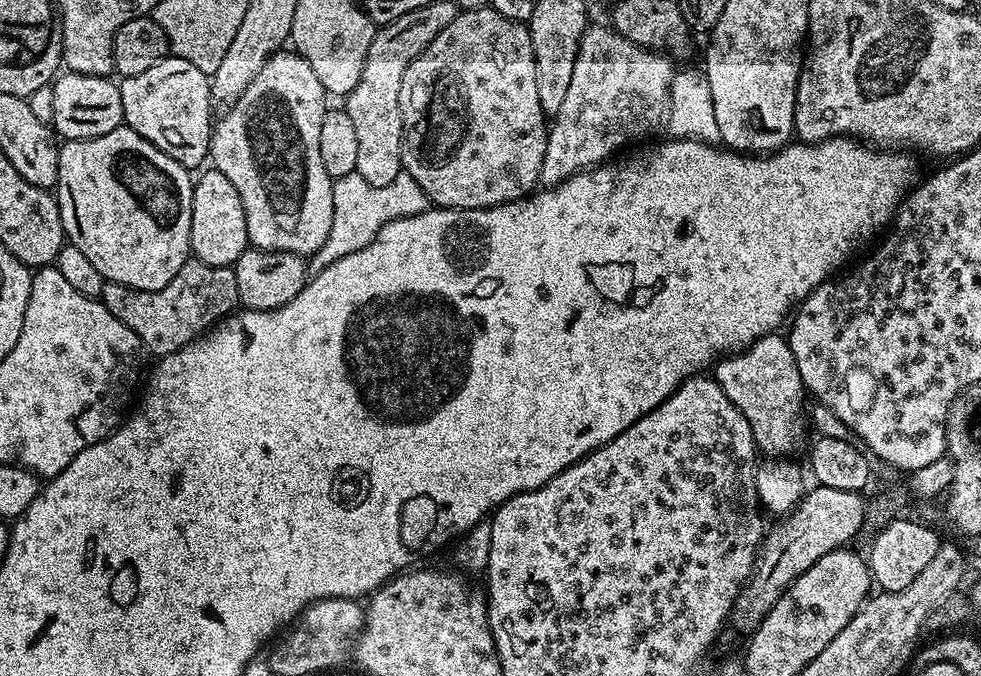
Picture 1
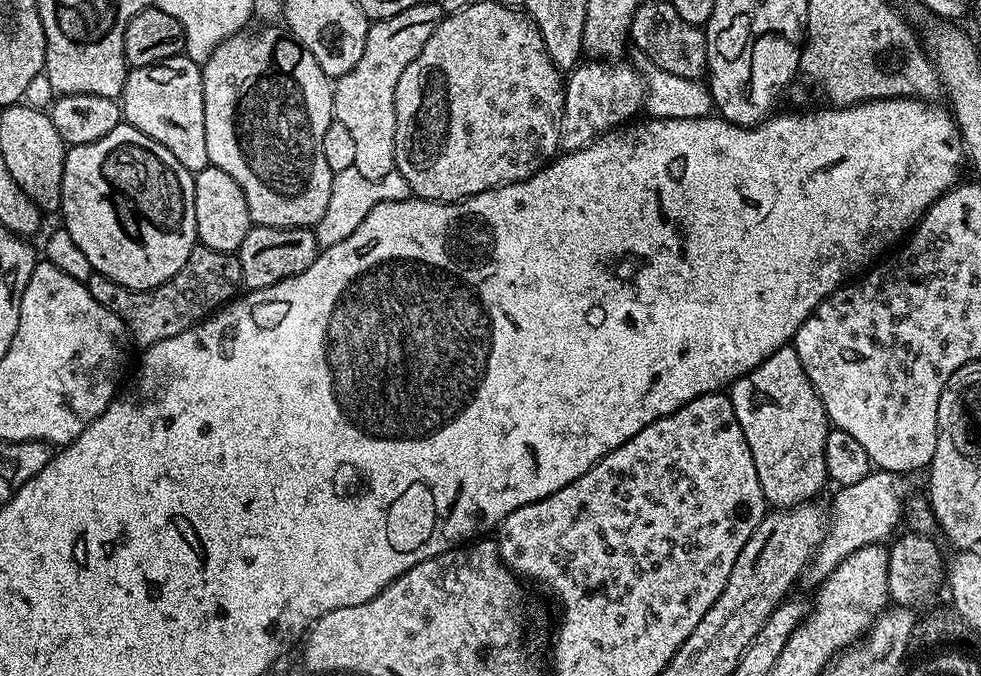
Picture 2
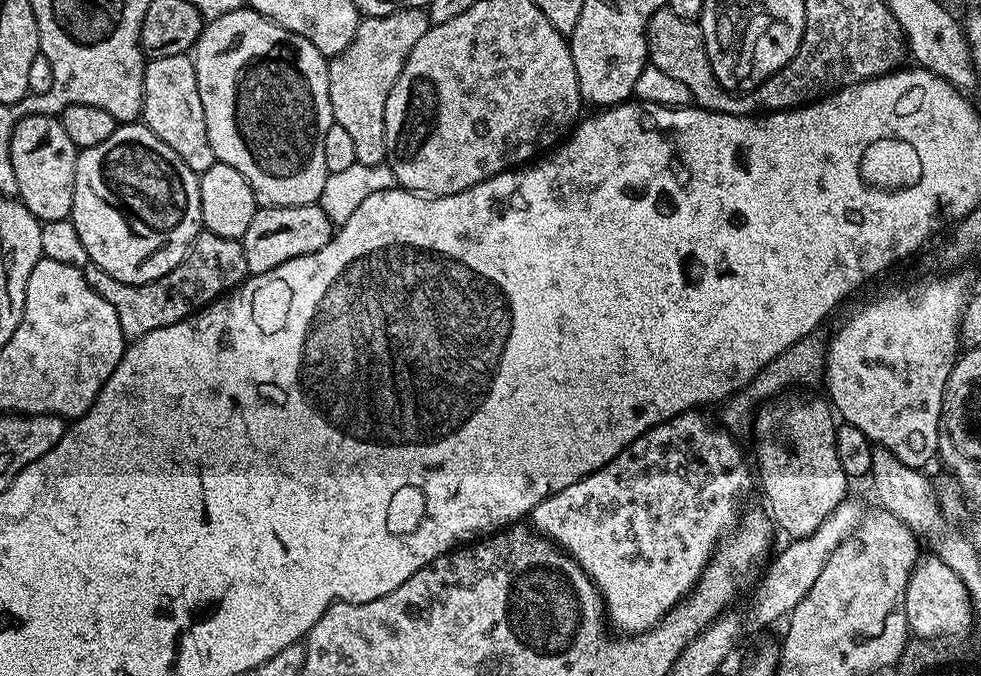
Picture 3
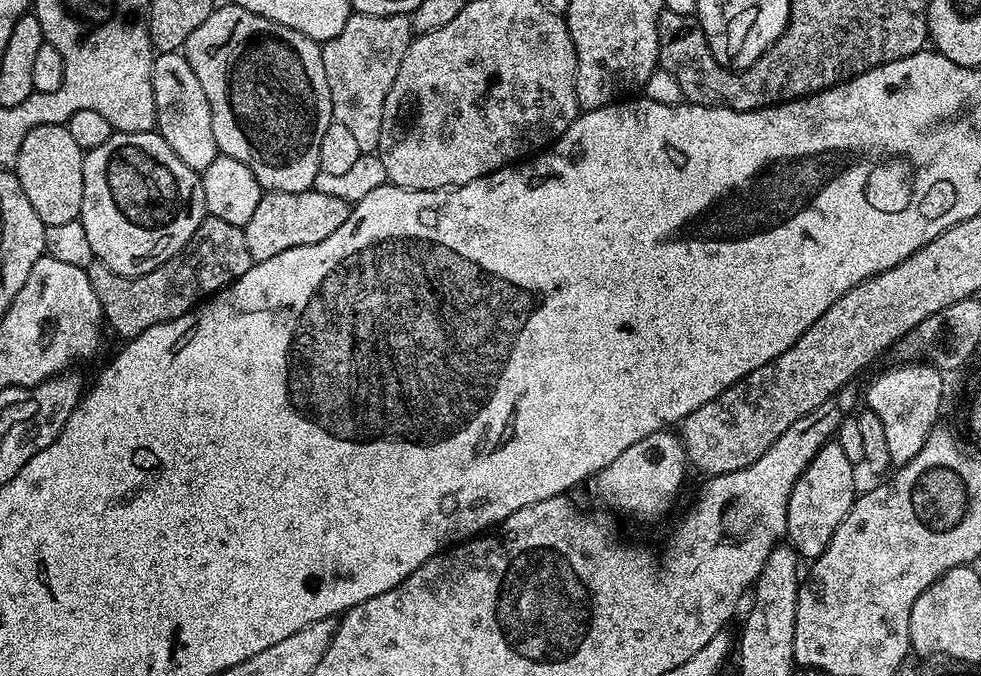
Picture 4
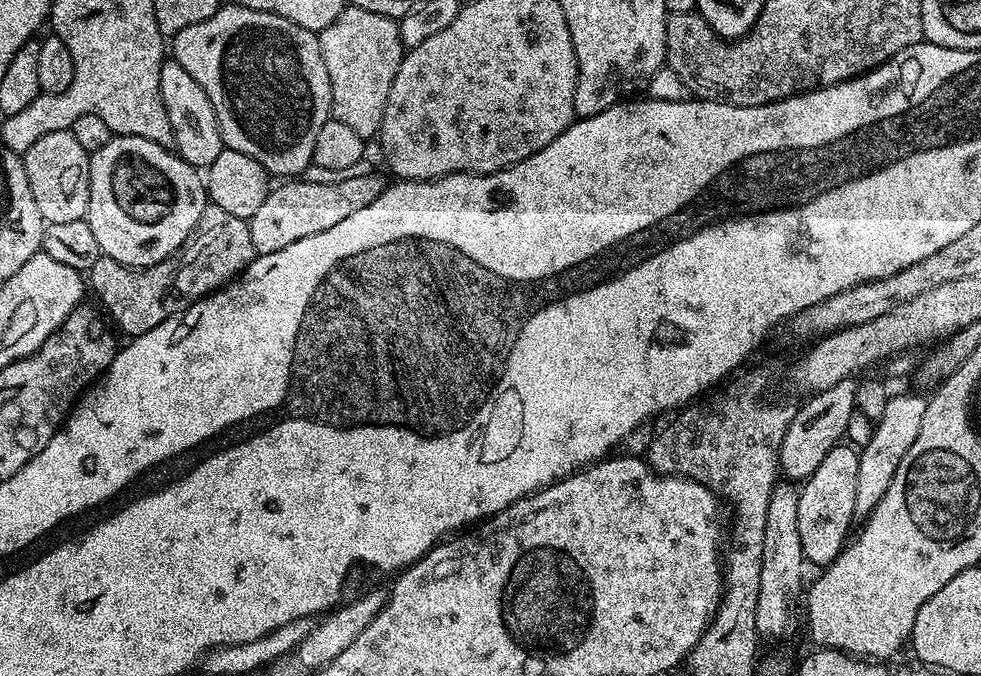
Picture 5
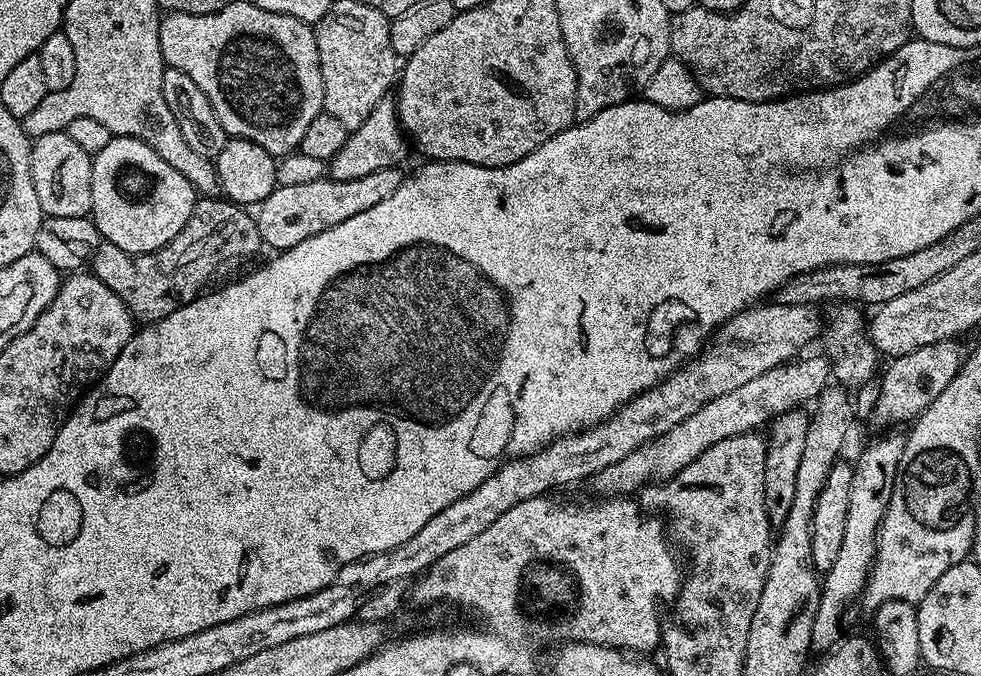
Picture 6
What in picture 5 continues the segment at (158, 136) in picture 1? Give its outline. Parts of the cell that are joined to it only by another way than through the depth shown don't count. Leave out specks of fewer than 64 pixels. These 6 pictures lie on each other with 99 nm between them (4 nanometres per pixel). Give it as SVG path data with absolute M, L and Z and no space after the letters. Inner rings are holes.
M165 62L160 71L160 93L162 106L166 106L166 115L170 118L175 151L193 168L207 170L225 147L220 138L214 106L210 106L206 90L202 90L202 86L198 86L198 82L194 82L180 64Z

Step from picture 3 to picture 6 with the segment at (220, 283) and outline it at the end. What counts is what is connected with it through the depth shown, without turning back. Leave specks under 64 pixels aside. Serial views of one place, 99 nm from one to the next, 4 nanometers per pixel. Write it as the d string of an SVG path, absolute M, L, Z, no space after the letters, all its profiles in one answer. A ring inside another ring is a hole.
M208 194L197 199L186 226L158 250L131 256L107 242L98 246L90 261L90 271L122 298L133 321L147 326L174 314L174 310L193 300L193 294L203 289L200 287L219 270L220 264L244 260L262 248L255 215L227 198L216 198Z

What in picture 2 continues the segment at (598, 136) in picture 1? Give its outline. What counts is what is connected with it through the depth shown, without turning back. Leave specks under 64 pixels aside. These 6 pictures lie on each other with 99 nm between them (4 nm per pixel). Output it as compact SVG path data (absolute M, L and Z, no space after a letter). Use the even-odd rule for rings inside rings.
M581 62L572 69L564 86L564 114L560 127L560 148L577 152L587 144L641 115L644 107L644 78L624 62Z

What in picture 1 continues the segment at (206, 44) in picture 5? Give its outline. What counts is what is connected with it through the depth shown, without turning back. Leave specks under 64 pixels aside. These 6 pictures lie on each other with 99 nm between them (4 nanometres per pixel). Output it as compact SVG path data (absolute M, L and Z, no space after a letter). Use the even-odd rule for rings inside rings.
M281 50L275 52L264 63L262 70L258 70L258 74L254 74L250 86L246 86L246 90L242 90L240 97L233 104L227 105L225 112L228 113L221 120L219 117L215 121L212 129L210 164L211 167L216 168L222 174L226 174L226 178L230 178L234 190L238 190L238 198L242 198L242 210L246 210L248 243L251 247L261 248L267 252L293 252L308 258L318 250L318 246L322 246L322 242L326 242L326 234L330 234L330 222L334 222L333 178L330 174L326 174L326 166L322 166L322 150L318 147L318 142L322 135L322 118L326 111L324 99L326 99L324 87L322 82L318 82L318 74L314 74L314 69L310 67L310 62L306 62L306 58L302 58L299 52L295 50Z

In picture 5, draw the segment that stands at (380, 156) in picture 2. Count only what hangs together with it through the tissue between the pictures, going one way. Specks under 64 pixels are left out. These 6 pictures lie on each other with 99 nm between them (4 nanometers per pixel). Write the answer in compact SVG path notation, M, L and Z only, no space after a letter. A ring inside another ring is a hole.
M345 6L338 18L318 35L322 62L326 62L326 74L330 78L331 115L338 122L346 122L354 134L375 137L386 110L390 86L394 86L394 74L398 74L398 66L406 51L399 23L390 16Z

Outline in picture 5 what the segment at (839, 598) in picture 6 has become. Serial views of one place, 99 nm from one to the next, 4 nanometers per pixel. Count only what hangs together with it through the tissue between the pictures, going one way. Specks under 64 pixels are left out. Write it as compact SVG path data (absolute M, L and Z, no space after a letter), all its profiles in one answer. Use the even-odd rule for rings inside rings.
M889 395L882 418L874 424L870 442L859 449L858 490L854 490L854 510L856 516L866 518L882 502L882 494L894 482L894 474L898 470L898 462L906 458L906 450L910 450L914 438L918 438L918 429L922 427L922 417L926 415L927 399L920 396Z

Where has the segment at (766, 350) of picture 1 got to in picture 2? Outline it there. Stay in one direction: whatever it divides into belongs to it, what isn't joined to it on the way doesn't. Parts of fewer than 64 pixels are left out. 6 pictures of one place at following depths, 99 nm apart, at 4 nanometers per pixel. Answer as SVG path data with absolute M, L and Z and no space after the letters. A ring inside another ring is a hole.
M785 346L766 358L754 370L740 376L730 386L730 399L738 426L746 434L746 446L754 454L754 470L758 470L758 482L764 491L765 501L777 509L793 508L796 504L807 504L817 499L816 495L829 483L826 470L826 438L830 431L828 412L822 406L795 347Z

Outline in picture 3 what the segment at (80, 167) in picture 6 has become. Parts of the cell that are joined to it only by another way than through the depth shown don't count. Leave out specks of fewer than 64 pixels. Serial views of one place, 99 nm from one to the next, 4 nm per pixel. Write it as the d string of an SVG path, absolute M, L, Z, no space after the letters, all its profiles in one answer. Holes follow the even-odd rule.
M27 116L22 118L14 126L14 134L10 138L10 154L8 161L10 166L14 166L14 182L16 183L16 196L20 203L26 206L26 210L30 210L30 214L34 214L37 220L41 222L58 222L59 220L67 220L71 217L72 207L74 206L74 170L76 169L76 158L78 149L74 146L74 142L70 142L70 137L66 135L66 130L62 130L59 119L54 116Z

